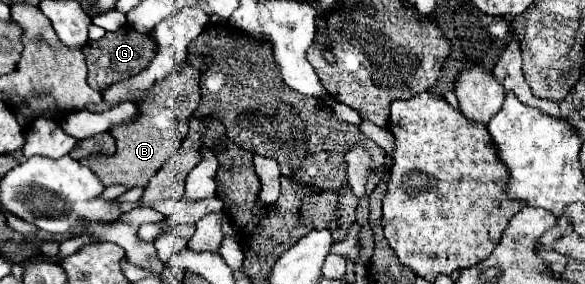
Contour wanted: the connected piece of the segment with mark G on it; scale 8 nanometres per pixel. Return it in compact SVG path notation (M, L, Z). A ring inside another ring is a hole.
M123 26L117 32L107 32L101 40L97 42L87 42L83 46L83 52L87 56L87 84L99 92L107 90L111 84L127 80L131 76L137 76L143 68L147 68L147 64L155 58L153 52L153 40L147 34L137 32L131 26Z

